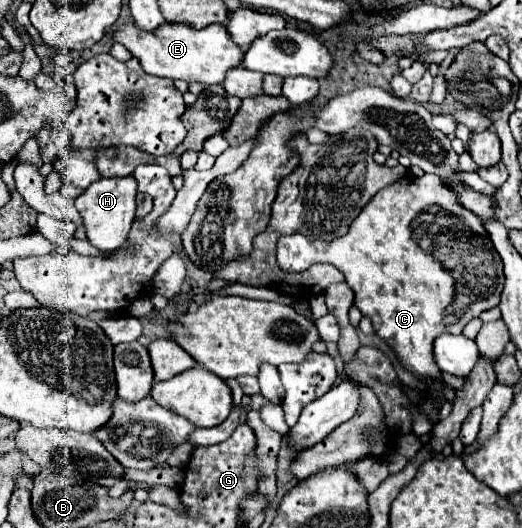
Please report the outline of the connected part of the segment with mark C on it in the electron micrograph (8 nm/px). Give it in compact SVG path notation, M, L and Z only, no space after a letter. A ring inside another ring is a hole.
M425 174L425 176L421 176L421 178L417 178L417 176L403 176L403 178L397 180L395 184L387 186L387 190L379 190L379 194L375 194L375 198L371 198L371 202L369 202L369 204L361 210L361 214L355 218L355 222L351 224L349 232L347 232L345 236L341 236L341 238L335 238L335 240L331 240L331 242L323 242L323 240L311 242L311 240L307 240L303 234L293 234L293 236L283 236L283 238L279 238L279 242L277 242L277 262L279 262L279 266L281 266L285 272L303 272L303 270L307 270L309 266L313 266L313 264L317 264L317 262L327 262L327 264L333 264L335 268L339 268L339 270L345 274L345 282L347 282L347 284L351 286L351 290L355 292L355 306L361 310L363 316L367 316L367 318L373 322L375 334L395 352L399 364L401 364L405 370L409 370L411 374L415 374L417 378L427 376L427 378L431 378L433 382L439 382L439 380L441 380L441 370L439 370L439 366L437 366L437 362L435 362L435 358L433 358L433 342L435 342L435 338L437 338L439 334L443 334L443 332L461 334L463 326L465 326L471 318L479 316L483 310L489 310L489 308L493 308L493 306L499 306L499 298L501 298L501 290L503 290L503 282L505 282L505 276L503 276L503 262L501 262L497 250L493 248L491 238L489 238L489 234L487 234L487 230L485 230L481 218L479 218L477 214L471 214L471 210L459 206L457 194L455 194L451 188L443 186L441 180L439 180L439 176L435 176L435 174ZM417 242L433 242L433 252L423 250Z

